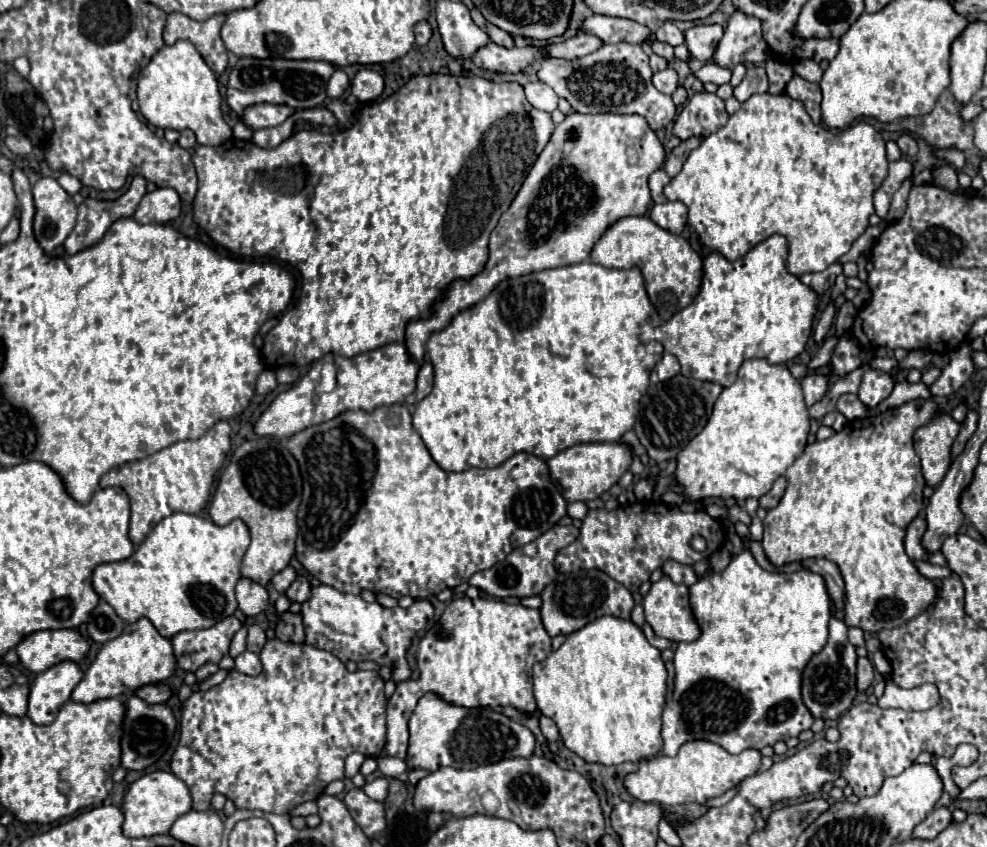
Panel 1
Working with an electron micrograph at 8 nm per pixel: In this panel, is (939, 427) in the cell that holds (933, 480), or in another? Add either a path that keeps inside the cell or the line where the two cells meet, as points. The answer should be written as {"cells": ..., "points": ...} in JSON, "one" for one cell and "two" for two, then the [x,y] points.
{"cells":"one","points":[[943,464]]}

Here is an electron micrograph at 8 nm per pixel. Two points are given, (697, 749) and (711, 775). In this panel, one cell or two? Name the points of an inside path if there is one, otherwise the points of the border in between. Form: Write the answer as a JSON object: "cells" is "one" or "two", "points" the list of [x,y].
{"cells":"one","points":[[707,759]]}

